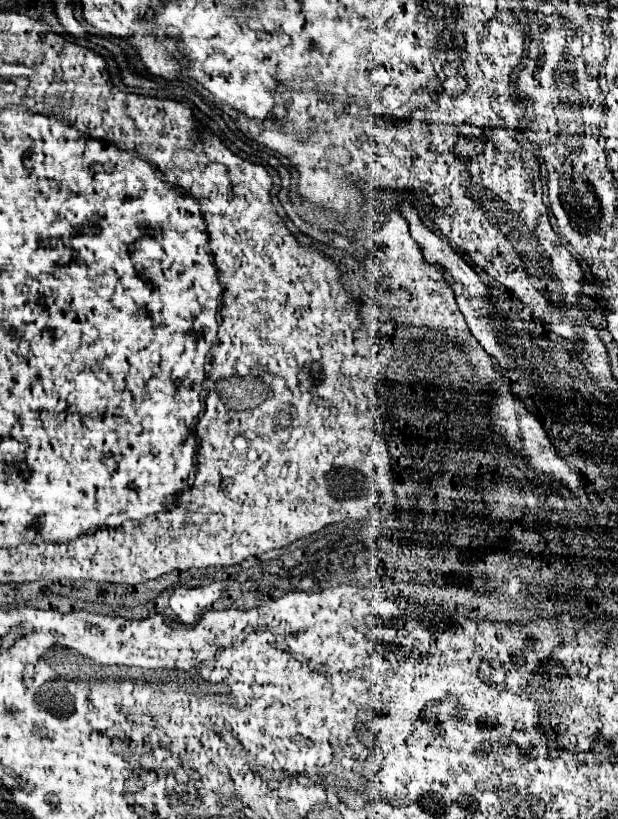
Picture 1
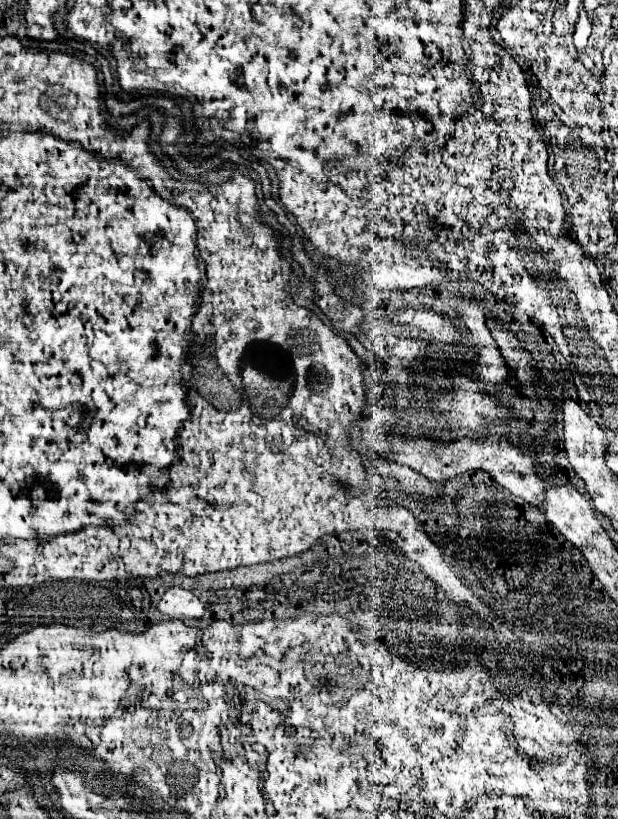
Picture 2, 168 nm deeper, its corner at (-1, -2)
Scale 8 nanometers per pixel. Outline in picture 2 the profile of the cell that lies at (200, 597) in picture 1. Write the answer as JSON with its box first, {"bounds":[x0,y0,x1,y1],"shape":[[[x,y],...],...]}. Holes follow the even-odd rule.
{"bounds":[157,590,203,620],"shape":[[[167,590],[157,604],[157,610],[169,620],[195,620],[197,616],[203,616],[203,602],[187,590]]]}

